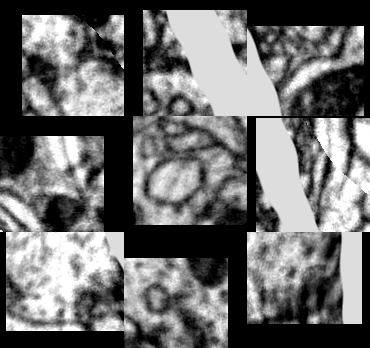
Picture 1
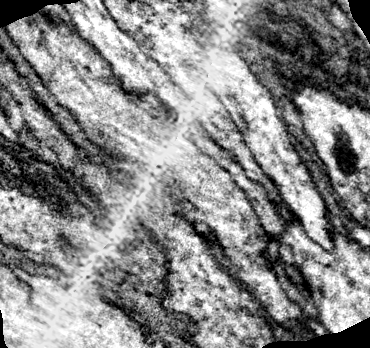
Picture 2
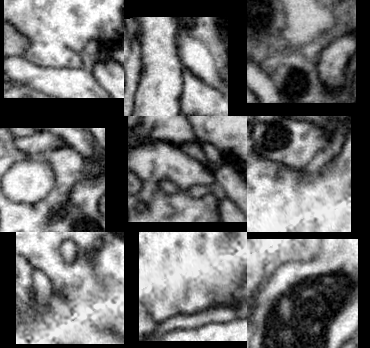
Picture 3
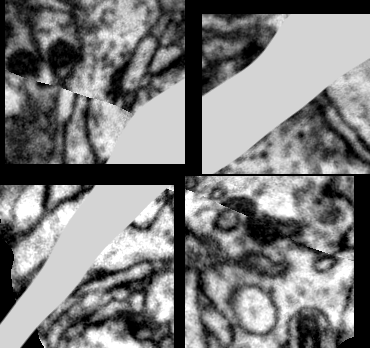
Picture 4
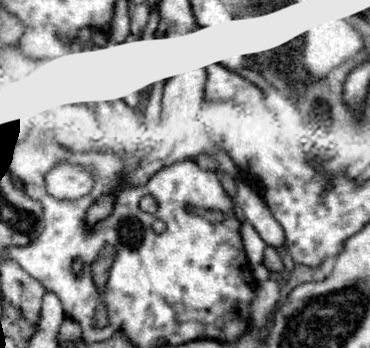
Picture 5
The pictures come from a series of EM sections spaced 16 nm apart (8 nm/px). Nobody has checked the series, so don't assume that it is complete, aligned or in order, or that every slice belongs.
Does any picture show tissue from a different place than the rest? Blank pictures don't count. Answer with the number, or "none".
2

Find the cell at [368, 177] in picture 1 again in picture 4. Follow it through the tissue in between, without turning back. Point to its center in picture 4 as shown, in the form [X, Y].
[79, 159]

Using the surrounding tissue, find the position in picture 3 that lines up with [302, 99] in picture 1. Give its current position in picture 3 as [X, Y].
[278, 305]

